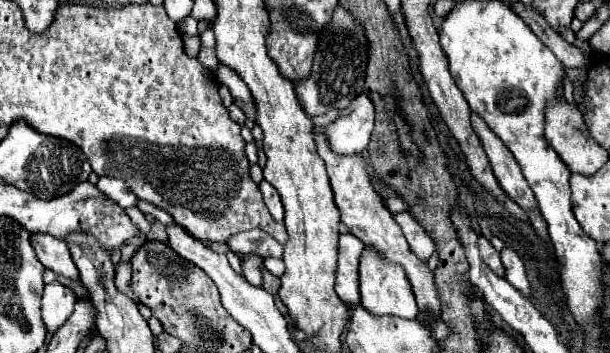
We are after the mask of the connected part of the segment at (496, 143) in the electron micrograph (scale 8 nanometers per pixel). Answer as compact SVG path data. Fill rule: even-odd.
M472 114L472 126L474 126L476 134L482 140L482 146L486 150L486 154L488 154L488 160L490 160L490 166L494 170L494 176L500 182L500 186L504 188L504 192L520 208L538 212L534 192L526 184L526 178L522 176L520 164L514 160L514 156L508 152L508 148L502 144L502 140L498 140L498 136L494 136L494 132L490 132L490 128L486 124L482 124L482 120L476 114Z

